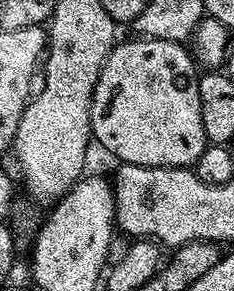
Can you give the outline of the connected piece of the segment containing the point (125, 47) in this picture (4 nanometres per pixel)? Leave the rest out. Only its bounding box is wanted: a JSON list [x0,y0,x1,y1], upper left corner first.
[90,36,208,167]

